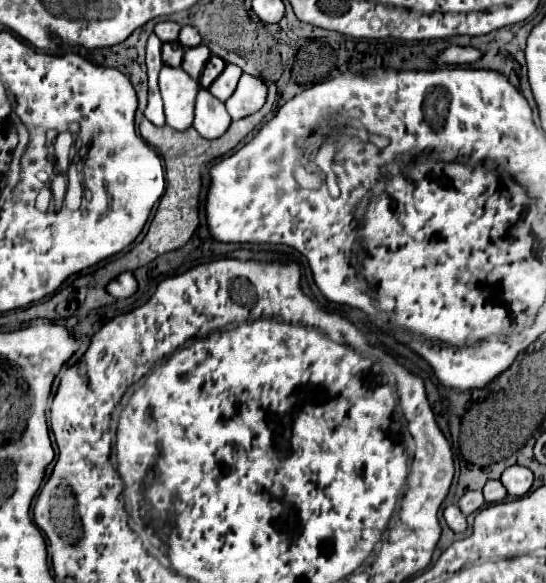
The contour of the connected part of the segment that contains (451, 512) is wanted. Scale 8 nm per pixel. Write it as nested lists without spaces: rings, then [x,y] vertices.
[[[447,506],[443,512],[443,518],[453,532],[465,532],[467,530],[467,518],[465,518],[465,514],[461,514],[459,506]]]

